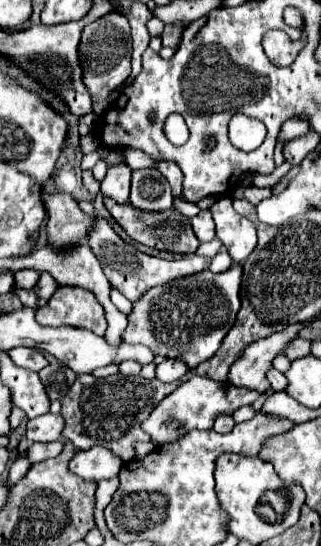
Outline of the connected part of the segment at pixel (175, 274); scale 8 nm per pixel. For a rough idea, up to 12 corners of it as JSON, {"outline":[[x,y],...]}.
{"outline":[[95,216],[87,234],[111,286],[135,302],[149,288],[191,276],[209,258],[139,252]]}

